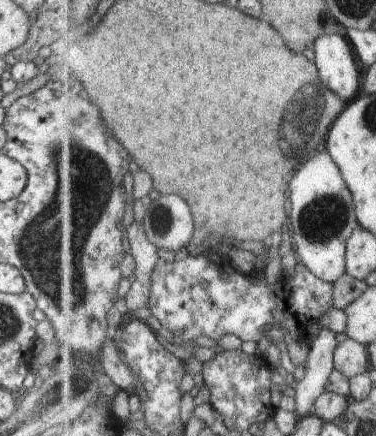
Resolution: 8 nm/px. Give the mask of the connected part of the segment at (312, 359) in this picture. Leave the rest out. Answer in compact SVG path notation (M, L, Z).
M324 326L313 343L306 363L305 377L297 388L301 416L316 414L316 402L328 390L332 374L337 369L336 352L341 343L339 333L327 326Z

